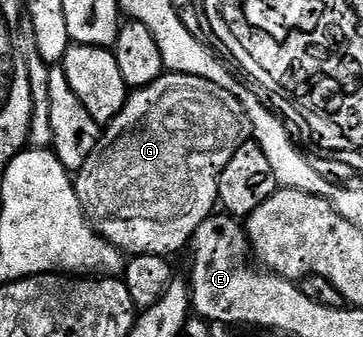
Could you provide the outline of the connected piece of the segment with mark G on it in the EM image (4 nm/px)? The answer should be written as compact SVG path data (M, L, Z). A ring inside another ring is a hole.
M166 72L160 78L155 79L150 86L134 89L126 97L125 106L119 112L119 116L115 116L115 120L104 127L101 139L97 141L95 152L91 152L87 164L83 164L83 168L76 171L75 174L79 204L85 209L85 216L89 219L93 229L118 250L128 252L130 255L164 254L173 256L176 250L181 250L184 246L186 249L192 243L193 233L199 228L199 224L203 224L214 213L213 205L216 207L219 202L217 177L221 175L223 168L227 168L227 160L231 160L231 156L235 156L235 152L239 152L239 148L244 142L250 141L250 138L249 117L245 114L243 104L239 104L239 100L230 90L219 88L219 84L211 84L211 80L199 76Z

